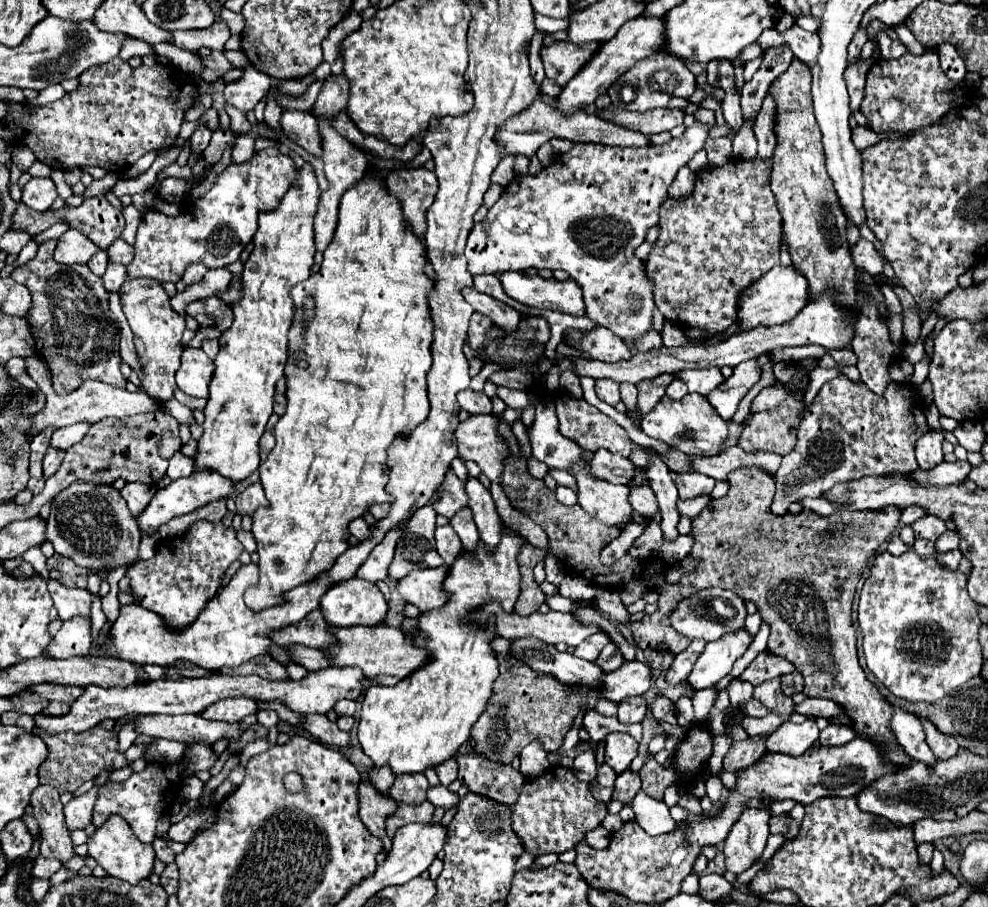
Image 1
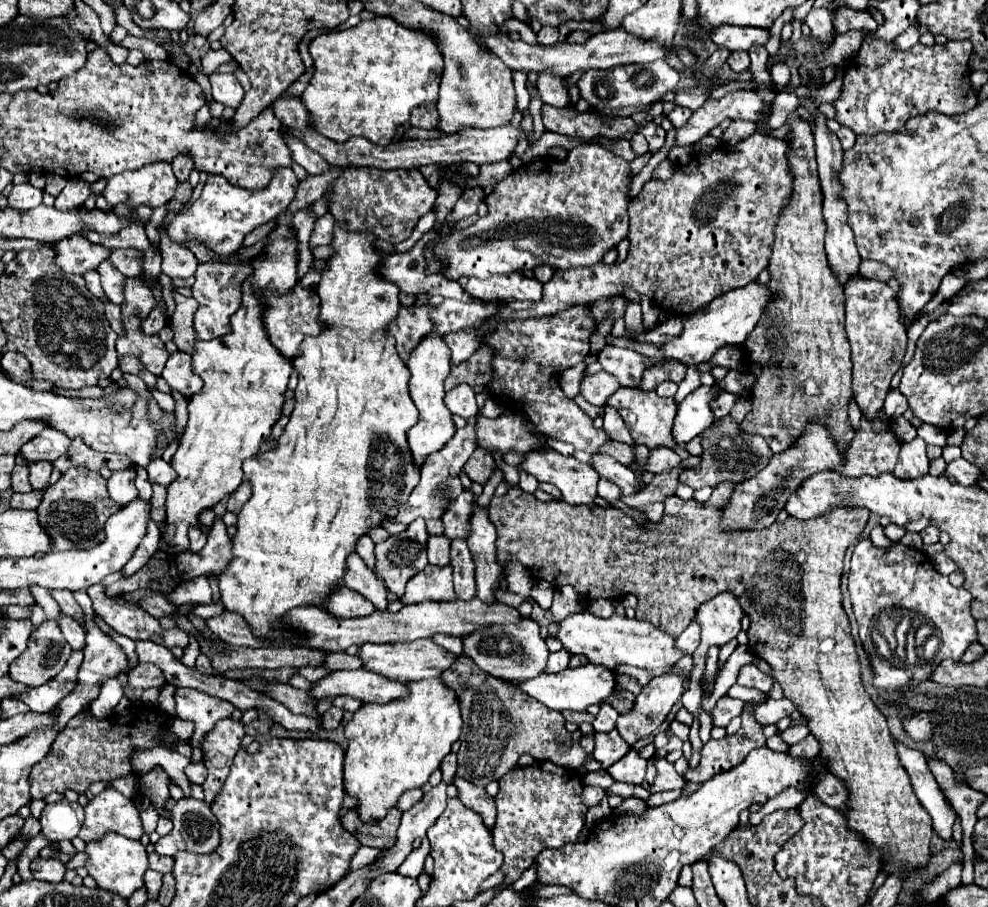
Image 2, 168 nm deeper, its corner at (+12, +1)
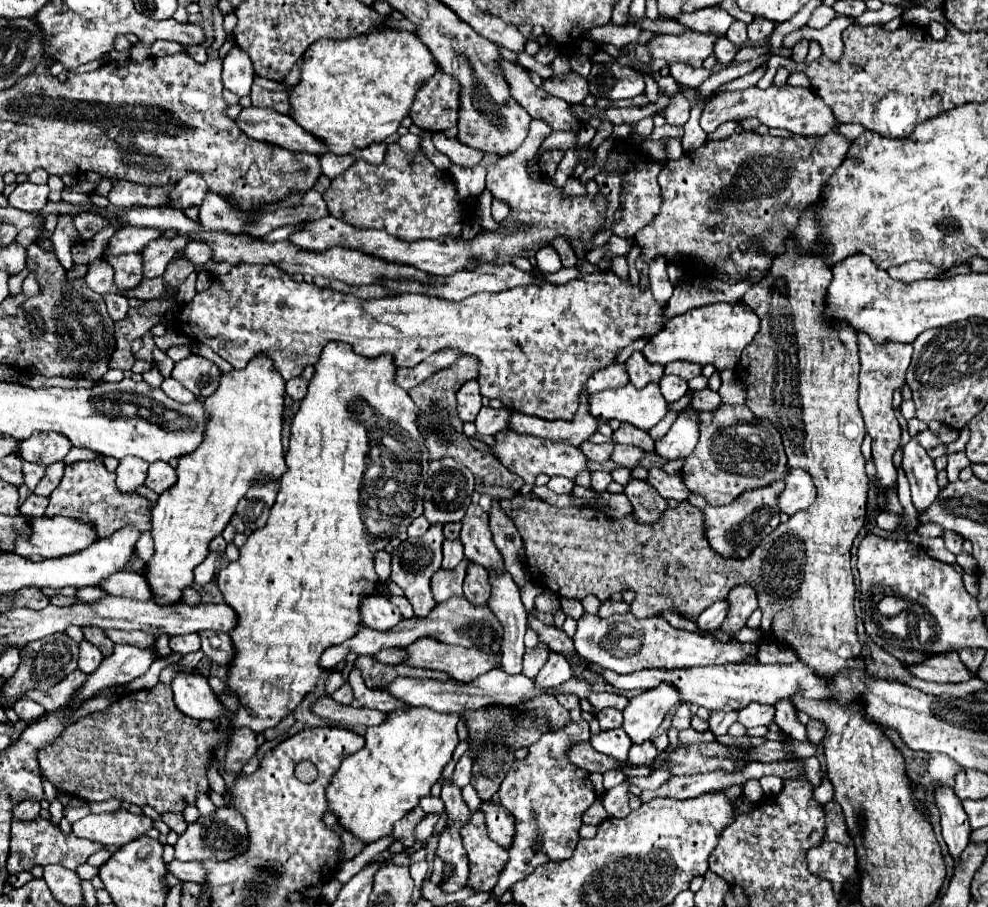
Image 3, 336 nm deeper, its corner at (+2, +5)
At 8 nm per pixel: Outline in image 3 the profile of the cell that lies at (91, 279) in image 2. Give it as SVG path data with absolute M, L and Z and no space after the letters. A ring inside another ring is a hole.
M106 293L104 295L104 301L108 305L108 313L114 321L126 317L126 311L128 311L128 297L124 297L122 293Z

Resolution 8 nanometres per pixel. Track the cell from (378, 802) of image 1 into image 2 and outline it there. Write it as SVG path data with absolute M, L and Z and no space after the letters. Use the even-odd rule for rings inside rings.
M350 809L348 813L342 815L340 821L342 821L342 827L348 833L352 833L360 845L368 845L376 849L390 849L394 845L400 817L402 817L400 809L390 809L390 813L382 821L378 821L378 825L362 825L362 821L358 821L358 813Z

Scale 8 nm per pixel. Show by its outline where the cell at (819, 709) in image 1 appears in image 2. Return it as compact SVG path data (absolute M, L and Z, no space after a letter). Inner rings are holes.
M768 699L766 703L756 705L752 709L752 715L760 725L774 725L782 717L788 717L792 711L796 711L796 705L790 703L790 699L780 699L780 701Z

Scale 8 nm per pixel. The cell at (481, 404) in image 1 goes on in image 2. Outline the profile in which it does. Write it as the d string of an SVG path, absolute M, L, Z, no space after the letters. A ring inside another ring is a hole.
M466 383L462 385L456 385L450 393L446 393L446 399L444 399L446 407L450 409L452 415L460 415L464 419L472 417L474 413L478 413L478 407L476 407L476 397L474 397L474 389Z

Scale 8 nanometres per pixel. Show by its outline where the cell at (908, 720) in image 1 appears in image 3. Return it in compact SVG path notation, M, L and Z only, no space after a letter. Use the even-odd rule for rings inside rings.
M940 785L934 789L934 801L940 811L940 825L942 825L942 837L948 845L948 851L952 853L954 861L958 861L960 853L968 845L970 835L970 821L964 813L962 801L956 797L954 789L948 785Z

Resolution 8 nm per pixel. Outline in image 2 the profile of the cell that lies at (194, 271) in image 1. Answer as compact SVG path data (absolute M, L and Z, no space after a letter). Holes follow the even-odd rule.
M162 233L162 241L160 241L160 253L162 253L162 271L176 279L176 277L190 277L194 275L198 261L194 257L194 253L184 247L174 243L166 233Z

